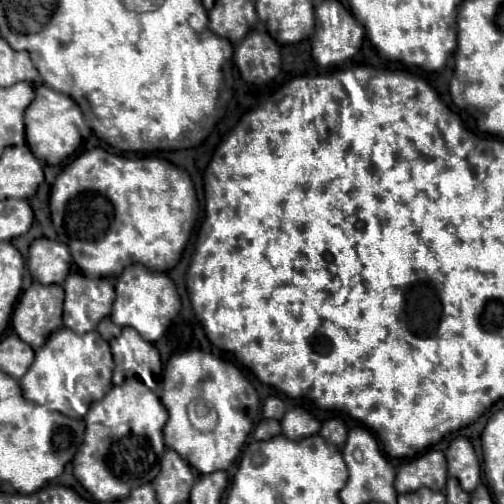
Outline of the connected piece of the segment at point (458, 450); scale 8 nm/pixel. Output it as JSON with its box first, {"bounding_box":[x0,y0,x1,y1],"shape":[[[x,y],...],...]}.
{"bounding_box":[446,438,480,492],"shape":[[[454,438],[450,448],[446,450],[446,460],[448,472],[452,472],[450,476],[460,480],[464,492],[472,492],[480,484],[480,462],[468,438]]]}

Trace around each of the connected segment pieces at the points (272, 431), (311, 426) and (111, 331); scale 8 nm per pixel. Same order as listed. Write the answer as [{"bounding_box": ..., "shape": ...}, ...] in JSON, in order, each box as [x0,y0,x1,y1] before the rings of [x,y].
[{"bounding_box":[254,420,280,440],"shape":[[[260,420],[256,430],[254,430],[254,438],[256,440],[270,440],[272,436],[280,434],[280,422],[278,420]]]},{"bounding_box":[282,408,320,440],"shape":[[[292,408],[284,414],[282,434],[290,440],[302,440],[304,436],[314,436],[320,430],[320,422],[304,408]]]},{"bounding_box":[98,318,120,340],"shape":[[[104,318],[104,320],[98,324],[98,332],[100,332],[100,336],[102,336],[104,340],[112,340],[112,338],[116,338],[116,336],[120,334],[120,328],[118,328],[110,318]]]}]

